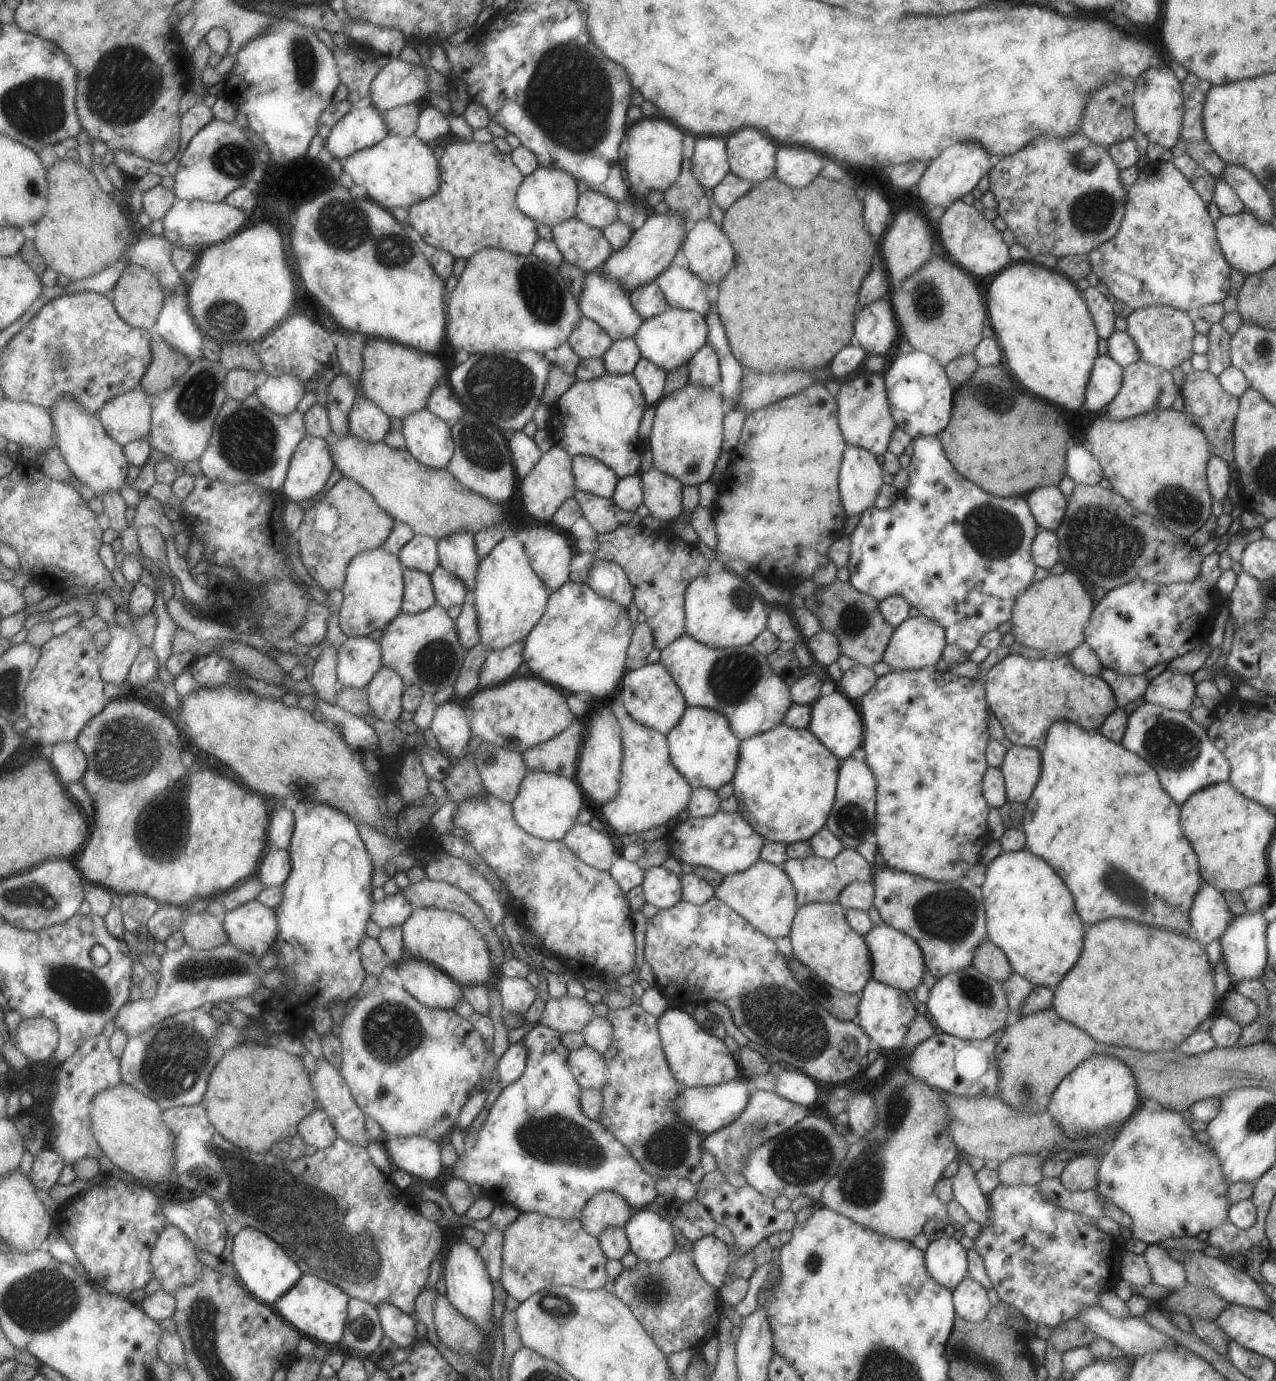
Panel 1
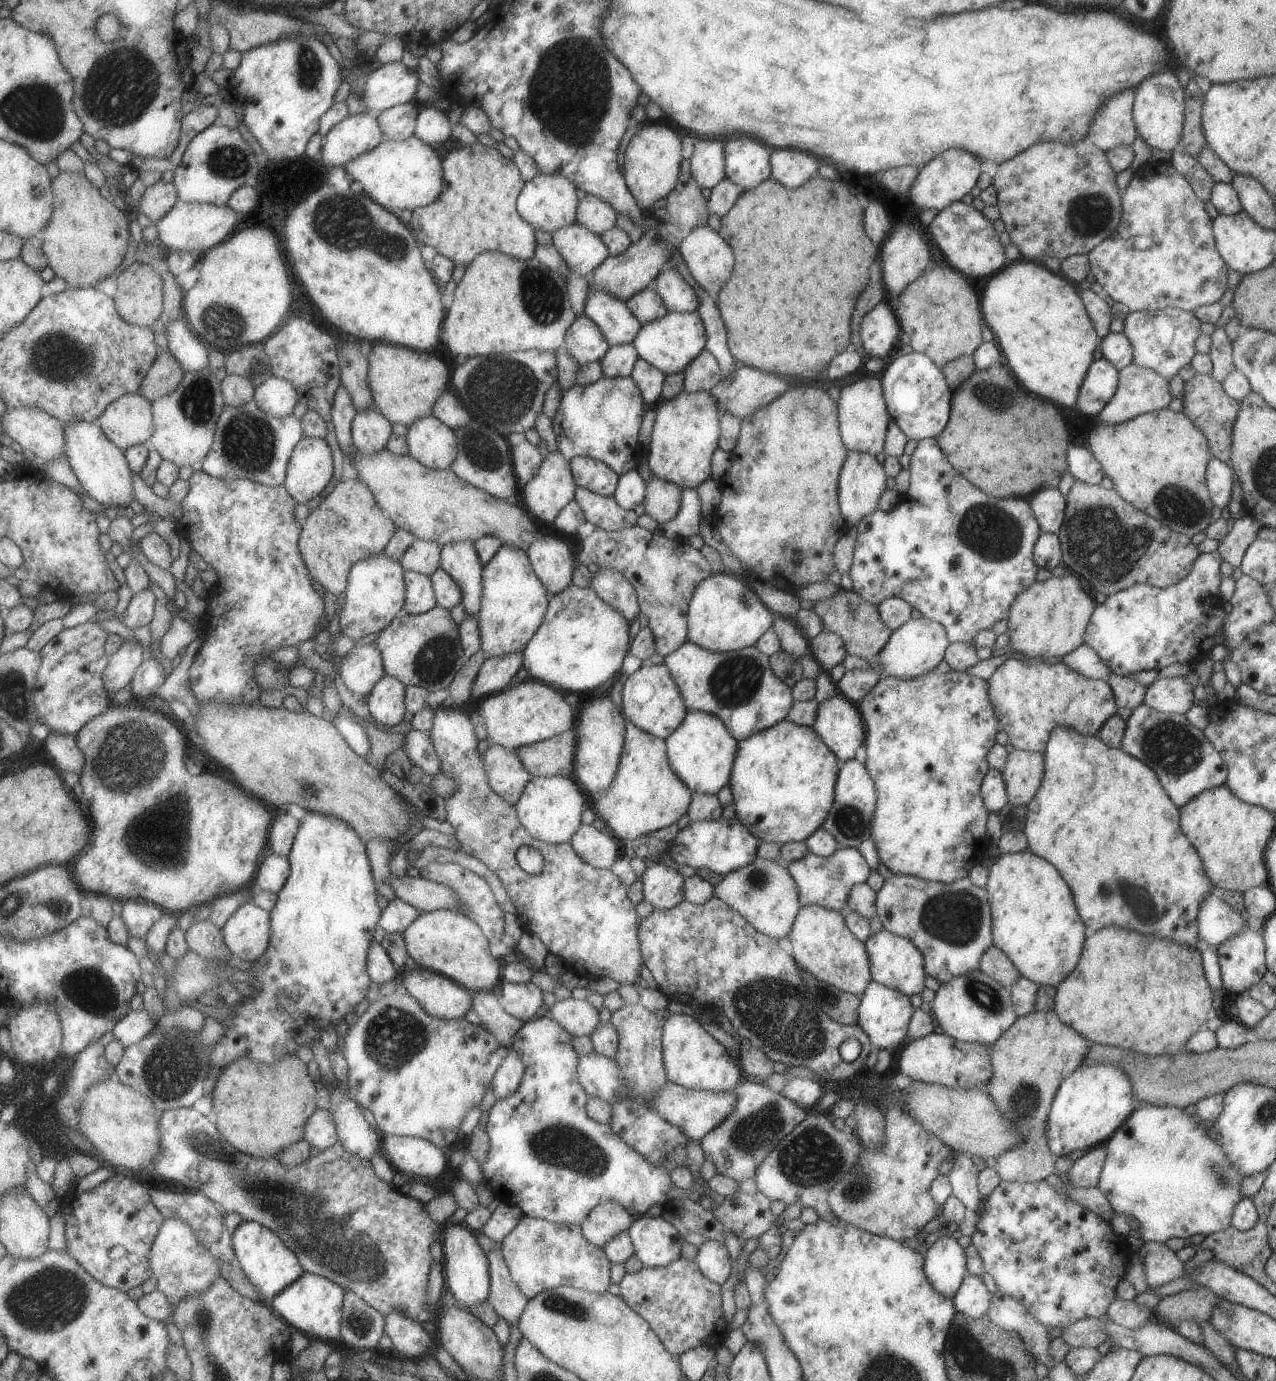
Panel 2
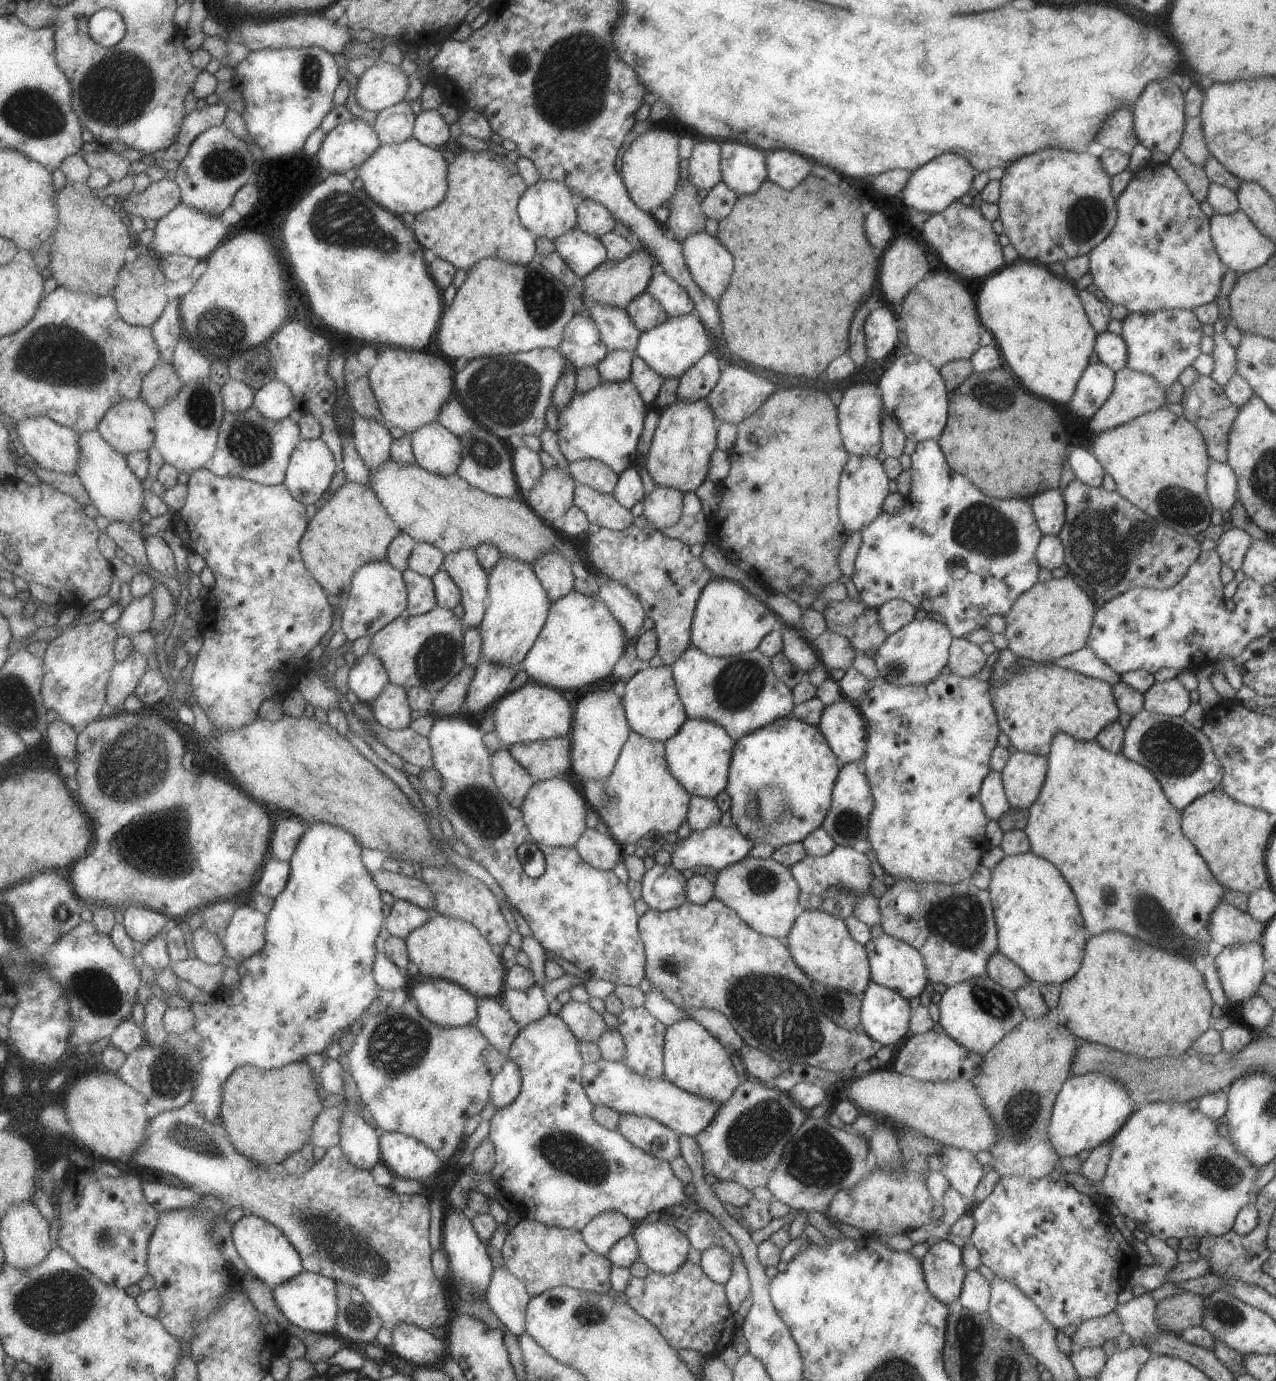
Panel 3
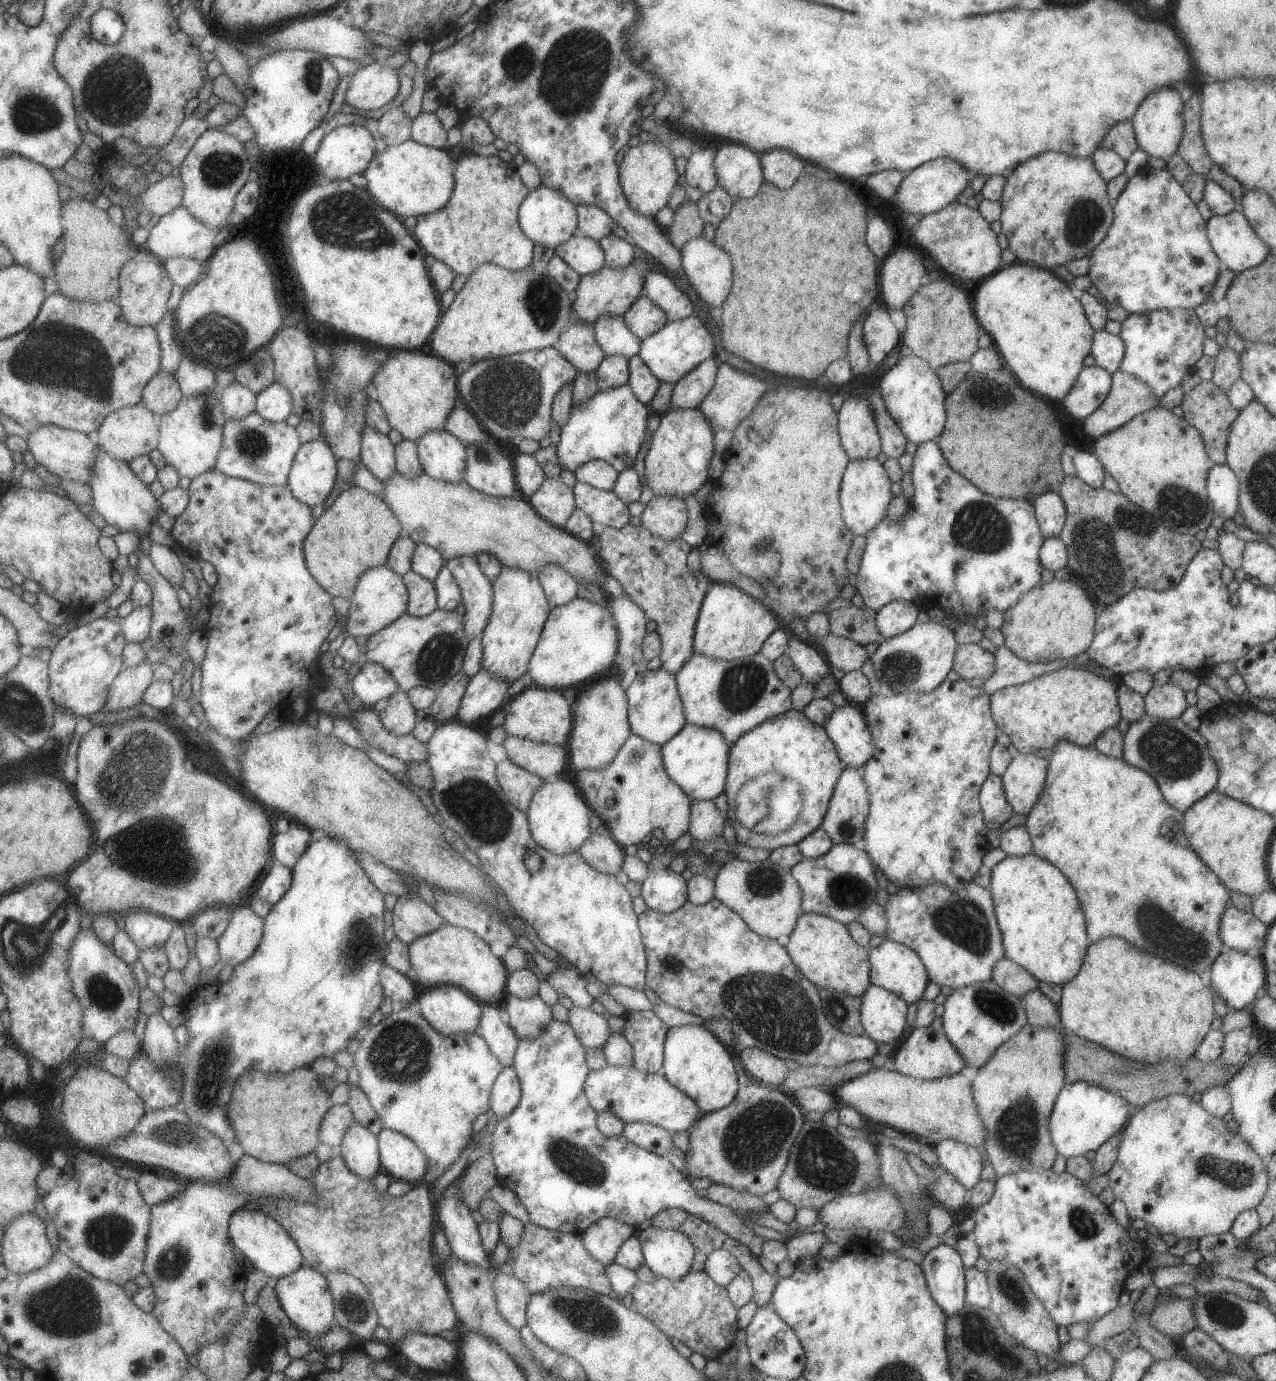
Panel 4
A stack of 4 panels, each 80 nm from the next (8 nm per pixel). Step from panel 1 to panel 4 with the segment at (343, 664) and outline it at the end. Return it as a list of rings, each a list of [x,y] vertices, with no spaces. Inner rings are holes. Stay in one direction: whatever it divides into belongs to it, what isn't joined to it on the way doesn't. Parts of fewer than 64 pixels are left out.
[[[365,659],[361,662],[360,672],[353,679],[352,687],[354,688],[354,694],[363,702],[363,707],[373,709],[378,709],[383,702],[401,690],[396,678],[383,665],[371,663]]]

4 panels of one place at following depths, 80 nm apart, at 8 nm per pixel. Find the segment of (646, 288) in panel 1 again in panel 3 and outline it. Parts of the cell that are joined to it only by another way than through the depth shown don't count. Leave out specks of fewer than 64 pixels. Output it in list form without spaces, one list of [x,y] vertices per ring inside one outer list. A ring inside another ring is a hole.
[[[647,292],[633,298],[624,311],[640,333],[660,325],[669,318],[665,309]]]

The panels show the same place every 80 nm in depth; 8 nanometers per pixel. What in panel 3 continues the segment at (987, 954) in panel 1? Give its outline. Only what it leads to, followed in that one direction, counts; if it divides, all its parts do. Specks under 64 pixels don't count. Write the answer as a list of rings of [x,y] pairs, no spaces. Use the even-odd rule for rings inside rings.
[[[995,951],[989,957],[986,964],[986,973],[993,982],[1011,992],[1031,982],[1030,978],[1026,977],[1025,973],[1014,962],[1011,962],[999,951]]]

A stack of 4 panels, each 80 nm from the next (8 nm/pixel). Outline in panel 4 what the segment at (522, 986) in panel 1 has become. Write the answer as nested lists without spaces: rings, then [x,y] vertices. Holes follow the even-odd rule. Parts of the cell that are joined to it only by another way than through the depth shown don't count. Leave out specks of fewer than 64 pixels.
[[[508,994],[505,995],[504,1003],[506,1024],[514,1032],[517,1040],[537,1038],[540,1030],[553,1020],[550,1006],[547,1006],[538,995],[518,999]]]

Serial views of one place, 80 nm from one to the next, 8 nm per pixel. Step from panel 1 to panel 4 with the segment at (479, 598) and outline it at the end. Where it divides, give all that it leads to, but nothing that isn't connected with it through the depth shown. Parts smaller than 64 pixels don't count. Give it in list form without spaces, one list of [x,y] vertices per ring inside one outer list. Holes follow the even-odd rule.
[[[503,567],[501,576],[494,584],[494,609],[489,626],[485,629],[484,667],[496,677],[511,685],[527,672],[527,662],[539,642],[541,631],[548,620],[551,606],[539,578],[521,569]]]

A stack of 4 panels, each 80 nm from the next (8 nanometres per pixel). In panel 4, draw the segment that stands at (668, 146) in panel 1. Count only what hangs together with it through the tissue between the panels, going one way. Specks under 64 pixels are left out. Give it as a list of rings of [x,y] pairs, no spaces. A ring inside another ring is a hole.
[[[656,138],[653,143],[633,142],[618,166],[618,181],[623,196],[633,212],[653,219],[655,213],[667,204],[667,198],[673,186],[678,184],[678,175],[673,160],[667,144],[661,143],[659,138]]]

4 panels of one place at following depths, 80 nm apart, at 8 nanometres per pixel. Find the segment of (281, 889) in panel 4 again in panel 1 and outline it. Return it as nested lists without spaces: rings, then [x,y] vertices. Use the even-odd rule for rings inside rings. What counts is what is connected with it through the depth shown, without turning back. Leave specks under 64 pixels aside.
[[[271,847],[261,863],[261,872],[257,875],[267,887],[283,887],[293,870],[290,851]]]

